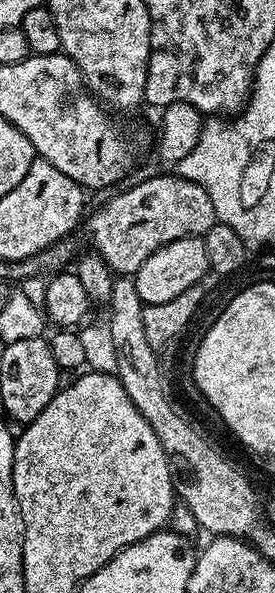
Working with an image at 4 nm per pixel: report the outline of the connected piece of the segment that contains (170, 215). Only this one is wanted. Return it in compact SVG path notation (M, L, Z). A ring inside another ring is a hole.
M177 174L150 176L125 188L118 190L123 192L115 191L115 196L91 216L89 213L84 224L98 247L95 248L97 255L102 256L110 271L118 276L133 277L160 246L168 246L168 242L176 242L176 238L203 236L216 223L212 198L208 198L204 186L196 186L196 182Z

